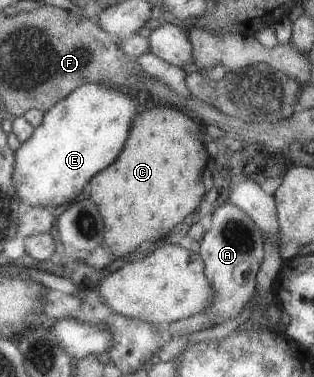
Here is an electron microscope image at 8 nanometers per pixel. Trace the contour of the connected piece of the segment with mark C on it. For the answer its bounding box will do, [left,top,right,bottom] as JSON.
[88,104,207,258]

